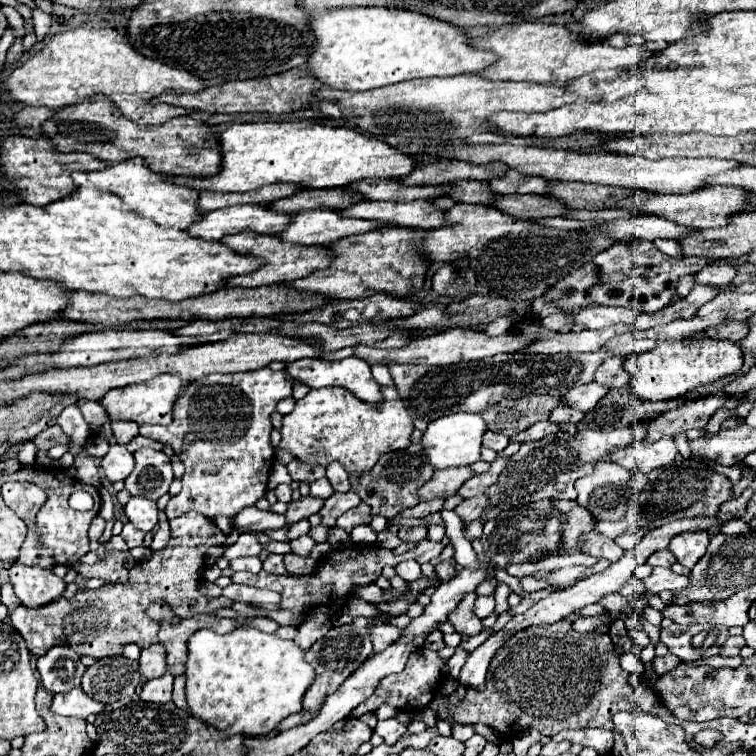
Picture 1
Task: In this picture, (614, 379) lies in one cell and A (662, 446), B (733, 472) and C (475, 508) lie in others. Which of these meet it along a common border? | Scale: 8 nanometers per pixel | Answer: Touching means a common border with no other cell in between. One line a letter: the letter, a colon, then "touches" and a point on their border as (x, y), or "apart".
A: apart
B: apart
C: apart

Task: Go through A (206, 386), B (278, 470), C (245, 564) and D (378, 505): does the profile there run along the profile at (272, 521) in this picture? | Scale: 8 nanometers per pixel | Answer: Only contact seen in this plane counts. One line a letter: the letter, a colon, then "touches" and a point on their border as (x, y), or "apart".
A: touches (239, 512)
B: apart
C: apart
D: apart

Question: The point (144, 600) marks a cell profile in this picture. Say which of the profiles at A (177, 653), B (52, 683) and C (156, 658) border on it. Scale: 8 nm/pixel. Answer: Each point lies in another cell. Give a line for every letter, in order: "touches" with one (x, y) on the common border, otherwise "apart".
A: touches (172, 612)
B: touches (61, 644)
C: touches (150, 645)

